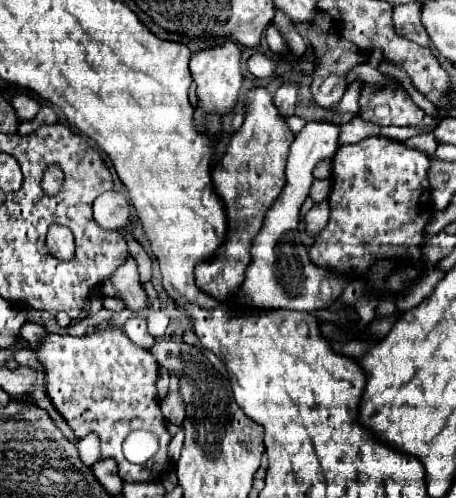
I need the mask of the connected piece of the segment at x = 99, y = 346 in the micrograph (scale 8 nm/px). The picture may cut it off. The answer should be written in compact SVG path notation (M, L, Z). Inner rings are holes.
M106 329L106 331L96 331L86 337L70 337L70 335L48 335L46 341L38 347L34 347L38 353L38 359L42 361L48 377L46 377L46 391L54 403L54 407L66 417L70 427L74 429L76 437L84 437L86 433L94 431L100 435L102 441L102 457L114 457L120 467L120 477L122 481L152 481L158 479L164 471L170 469L168 463L168 443L170 443L170 433L164 427L164 417L160 413L158 401L154 403L154 383L158 375L158 363L150 355L150 351L136 347L120 329ZM144 429L154 435L158 435L160 449L158 453L148 459L142 465L130 463L124 453L122 453L122 443L124 439L136 431Z

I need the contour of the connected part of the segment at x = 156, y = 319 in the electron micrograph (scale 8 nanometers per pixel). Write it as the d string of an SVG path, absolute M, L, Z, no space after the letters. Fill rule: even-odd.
M150 311L148 313L148 333L152 337L162 337L168 327L168 317L160 311Z

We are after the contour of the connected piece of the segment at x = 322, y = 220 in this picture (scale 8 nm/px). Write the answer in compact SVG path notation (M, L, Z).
M326 201L316 203L308 213L306 213L306 227L310 233L320 233L322 227L326 227L330 217L330 205Z

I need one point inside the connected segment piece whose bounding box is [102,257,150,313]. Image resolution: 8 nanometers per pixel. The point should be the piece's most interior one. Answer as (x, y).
(124, 284)

